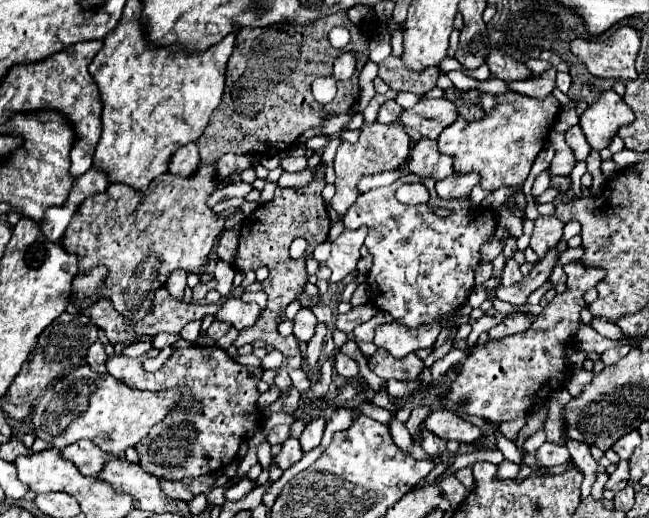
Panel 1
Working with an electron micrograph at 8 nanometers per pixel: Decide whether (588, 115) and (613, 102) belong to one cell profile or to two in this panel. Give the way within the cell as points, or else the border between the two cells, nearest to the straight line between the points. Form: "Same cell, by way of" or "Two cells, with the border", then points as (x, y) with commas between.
Same cell, by way of (600, 112)

